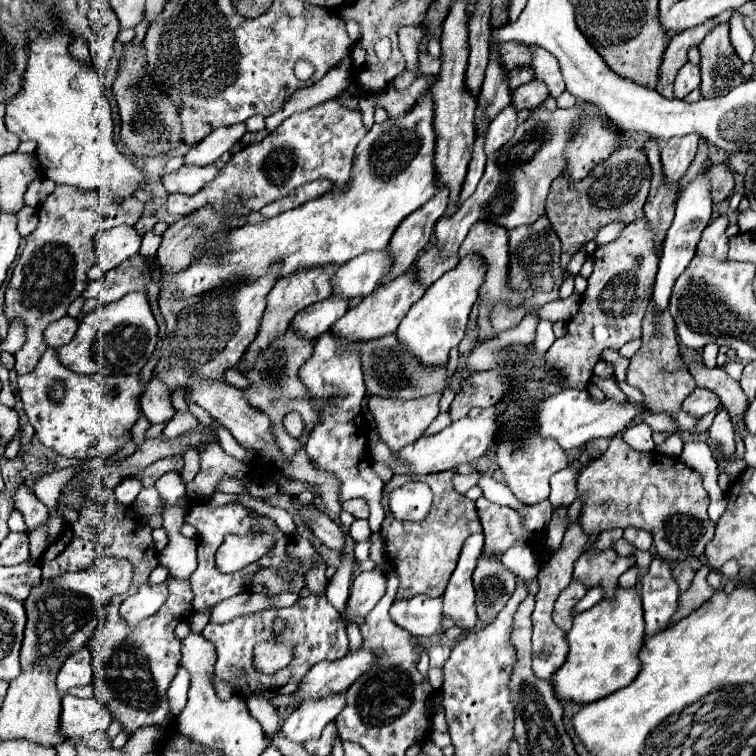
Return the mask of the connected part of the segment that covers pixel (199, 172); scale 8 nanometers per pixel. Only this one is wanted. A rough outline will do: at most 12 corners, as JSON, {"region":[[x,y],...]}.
{"region":[[230,152],[206,166],[184,164],[160,176],[166,192],[194,194],[218,174]]}

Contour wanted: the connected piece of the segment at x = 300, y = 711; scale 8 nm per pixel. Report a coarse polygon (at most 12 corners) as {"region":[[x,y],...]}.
{"region":[[344,694],[310,700],[284,722],[282,736],[304,744],[342,712]]}

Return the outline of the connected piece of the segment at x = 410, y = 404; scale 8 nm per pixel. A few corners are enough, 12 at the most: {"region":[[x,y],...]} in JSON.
{"region":[[438,394],[370,398],[380,438],[398,450],[438,416]]}

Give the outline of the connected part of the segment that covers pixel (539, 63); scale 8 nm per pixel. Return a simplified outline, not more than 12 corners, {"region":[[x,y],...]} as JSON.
{"region":[[530,46],[528,68],[550,96],[566,90],[560,66],[544,48]]}

